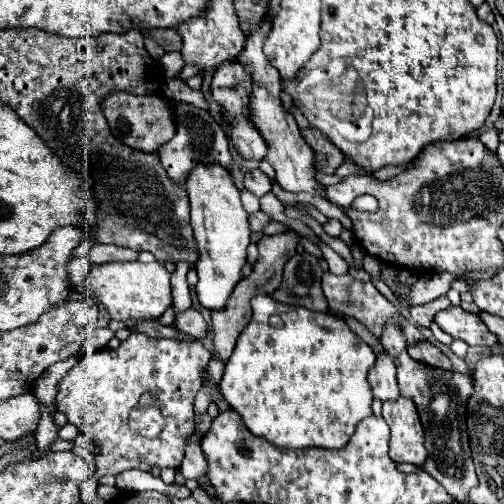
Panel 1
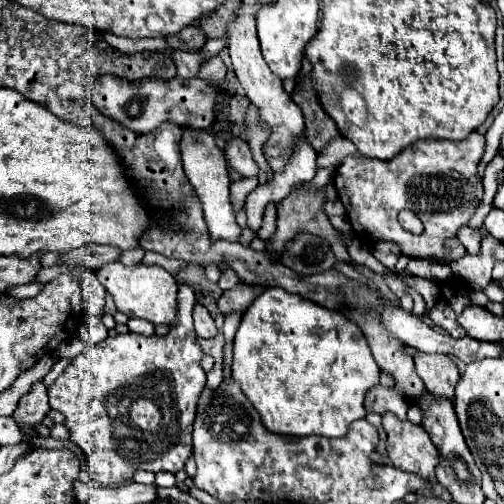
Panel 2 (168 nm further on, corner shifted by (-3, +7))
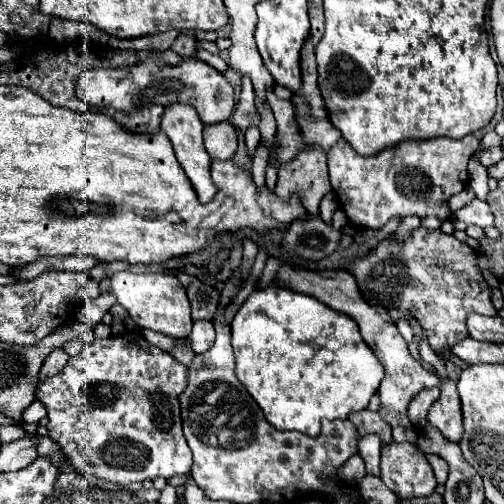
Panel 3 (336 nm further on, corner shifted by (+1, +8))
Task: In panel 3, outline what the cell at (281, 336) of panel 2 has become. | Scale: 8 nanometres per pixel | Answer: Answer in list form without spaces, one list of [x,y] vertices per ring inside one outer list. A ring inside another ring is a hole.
[[[268,286],[264,290],[254,290],[246,298],[232,320],[232,348],[238,380],[246,386],[276,430],[296,430],[318,436],[322,420],[344,420],[350,412],[364,410],[384,378],[380,360],[376,360],[376,354],[360,340],[360,330],[350,316],[288,288]]]

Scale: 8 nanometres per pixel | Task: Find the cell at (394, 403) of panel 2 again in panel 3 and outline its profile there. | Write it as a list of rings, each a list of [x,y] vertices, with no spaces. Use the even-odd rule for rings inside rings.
[[[360,410],[360,412],[352,412],[352,416],[348,418],[356,424],[358,430],[358,438],[366,436],[366,434],[378,434],[382,444],[392,442],[392,430],[388,424],[384,424],[384,420],[380,418],[378,412],[370,412],[370,410]]]

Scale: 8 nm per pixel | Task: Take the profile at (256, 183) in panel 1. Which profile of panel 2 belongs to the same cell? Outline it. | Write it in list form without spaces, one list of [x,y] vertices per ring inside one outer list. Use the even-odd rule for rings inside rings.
[[[232,139],[226,145],[226,159],[230,161],[230,165],[242,175],[242,177],[258,177],[260,175],[260,167],[252,157],[252,151],[248,147],[248,143],[244,143],[242,139]]]

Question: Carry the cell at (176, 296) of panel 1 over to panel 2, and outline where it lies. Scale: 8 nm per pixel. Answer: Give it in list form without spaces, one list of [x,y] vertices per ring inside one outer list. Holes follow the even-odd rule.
[[[180,283],[178,313],[168,335],[144,337],[138,333],[126,333],[108,337],[86,347],[50,385],[50,407],[66,417],[64,425],[70,429],[70,441],[82,447],[90,463],[90,475],[100,485],[126,483],[132,479],[132,473],[136,469],[146,469],[152,473],[178,473],[184,467],[192,451],[192,421],[196,417],[196,405],[206,385],[206,373],[200,365],[204,353],[192,323],[194,303],[194,289]]]

